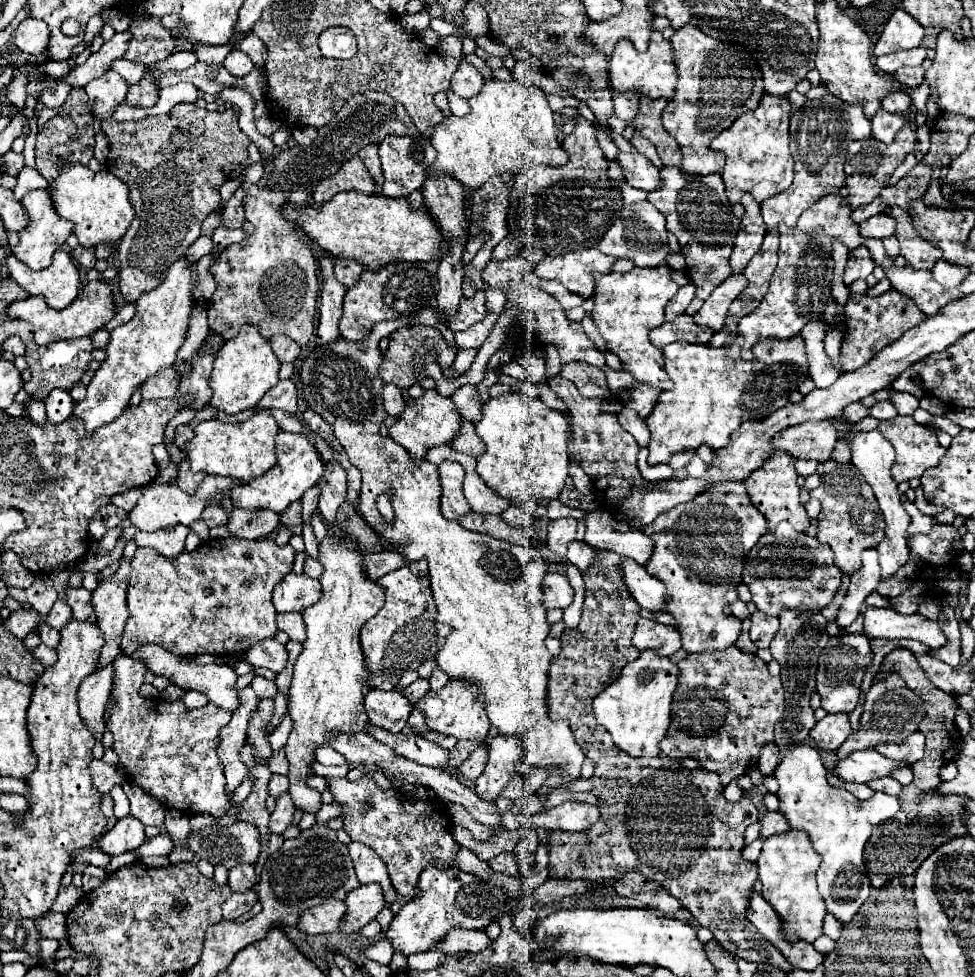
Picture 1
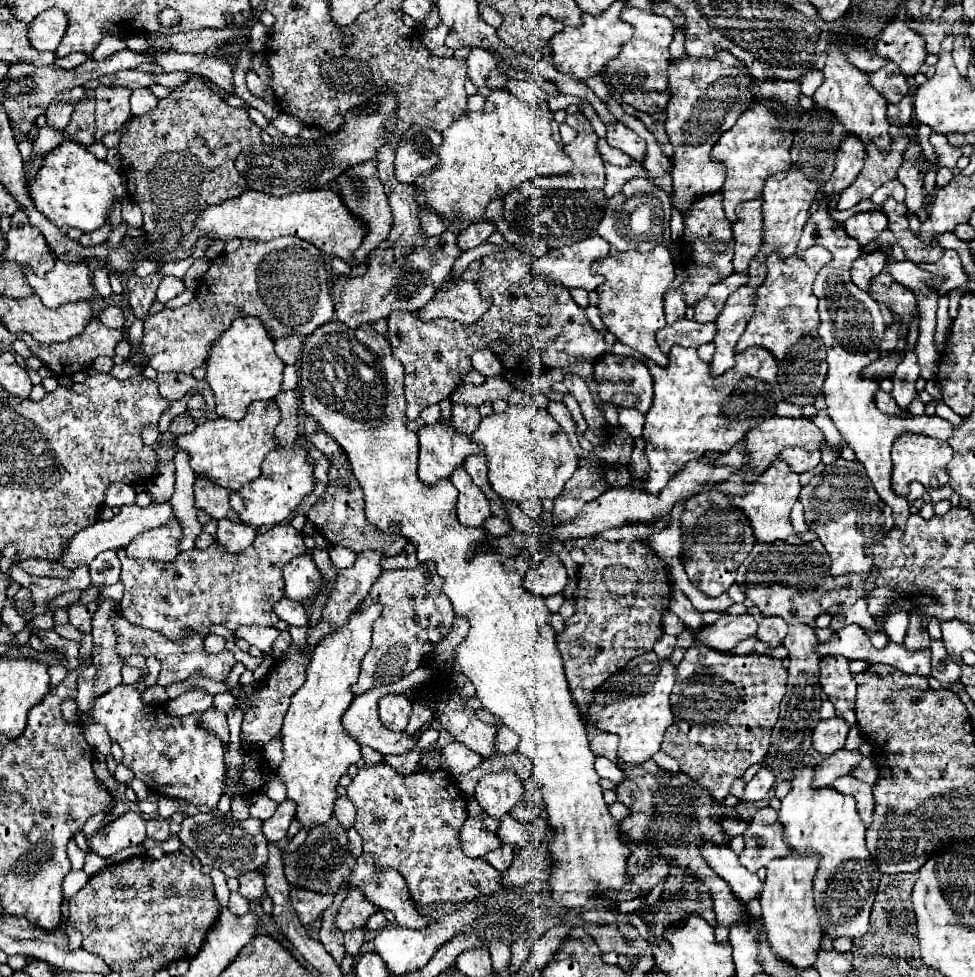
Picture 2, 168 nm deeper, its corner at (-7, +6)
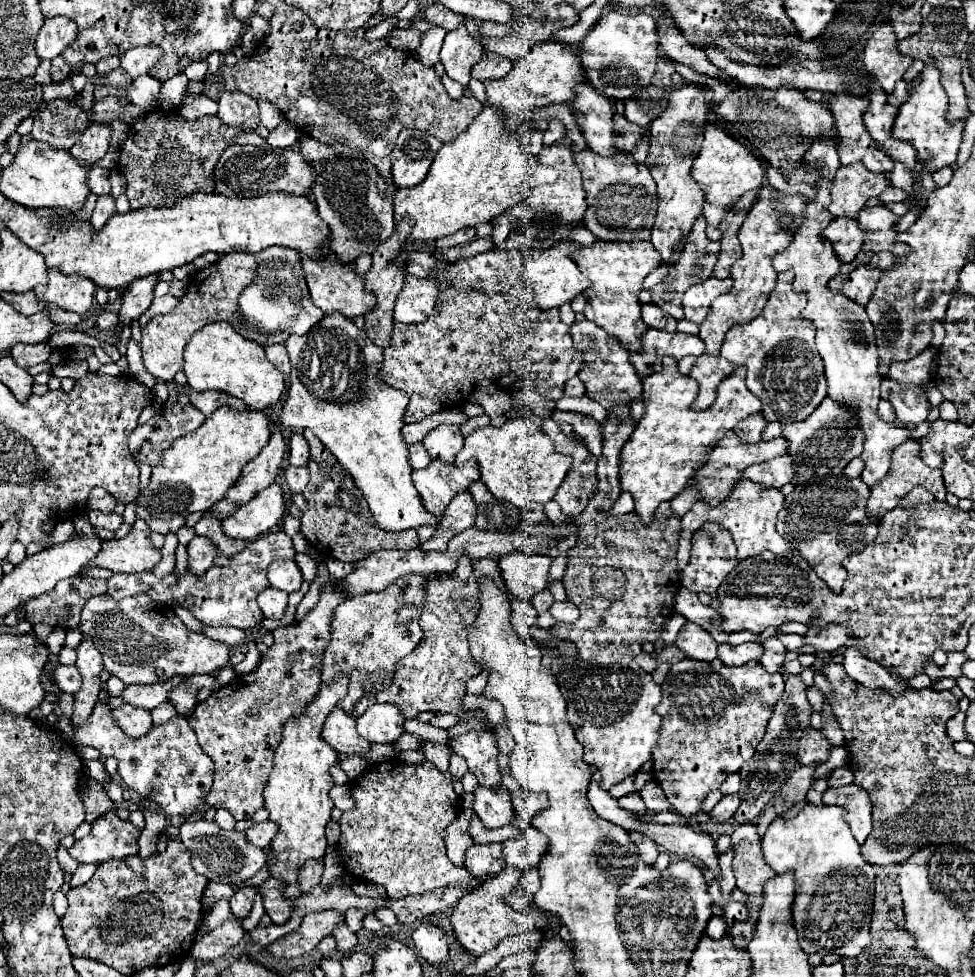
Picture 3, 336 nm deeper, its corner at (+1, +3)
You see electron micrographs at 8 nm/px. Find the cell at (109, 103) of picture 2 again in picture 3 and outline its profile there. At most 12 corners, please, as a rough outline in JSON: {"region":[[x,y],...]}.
{"region":[[88,125],[70,153],[92,167],[106,155],[112,125]]}

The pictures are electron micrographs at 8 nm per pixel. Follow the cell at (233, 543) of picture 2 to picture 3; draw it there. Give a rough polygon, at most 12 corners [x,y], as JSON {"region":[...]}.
{"region":[[196,535],[188,543],[188,571],[202,573],[220,551]]}

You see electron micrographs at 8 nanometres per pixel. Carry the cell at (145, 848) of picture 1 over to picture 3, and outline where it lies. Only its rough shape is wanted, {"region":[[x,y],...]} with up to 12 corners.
{"region":[[184,821],[180,841],[196,873],[242,883],[266,863],[244,831]]}

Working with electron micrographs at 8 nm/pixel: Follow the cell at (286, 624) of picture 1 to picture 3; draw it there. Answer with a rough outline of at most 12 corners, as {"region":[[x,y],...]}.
{"region":[[268,587],[258,595],[266,619],[280,621],[288,593]]}

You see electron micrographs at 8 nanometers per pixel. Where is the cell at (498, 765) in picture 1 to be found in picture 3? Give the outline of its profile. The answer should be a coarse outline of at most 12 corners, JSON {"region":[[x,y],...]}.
{"region":[[504,785],[476,787],[472,807],[488,829],[514,817]]}

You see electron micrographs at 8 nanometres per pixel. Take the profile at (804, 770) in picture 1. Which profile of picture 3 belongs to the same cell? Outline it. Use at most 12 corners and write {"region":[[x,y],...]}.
{"region":[[806,803],[762,839],[796,871],[800,947],[870,945],[874,867],[838,805]]}

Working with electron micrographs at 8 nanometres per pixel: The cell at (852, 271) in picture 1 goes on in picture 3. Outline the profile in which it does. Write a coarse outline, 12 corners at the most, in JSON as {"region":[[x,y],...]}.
{"region":[[860,265],[836,275],[832,287],[866,305],[880,269]]}

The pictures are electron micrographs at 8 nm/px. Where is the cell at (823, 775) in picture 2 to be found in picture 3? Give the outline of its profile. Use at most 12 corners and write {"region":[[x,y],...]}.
{"region":[[818,765],[792,771],[780,789],[788,805],[804,803]]}

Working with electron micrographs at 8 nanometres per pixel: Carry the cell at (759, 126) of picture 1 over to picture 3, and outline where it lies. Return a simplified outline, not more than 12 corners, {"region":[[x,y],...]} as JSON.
{"region":[[708,123],[692,177],[706,189],[702,215],[710,239],[722,213],[756,191],[766,163]]}

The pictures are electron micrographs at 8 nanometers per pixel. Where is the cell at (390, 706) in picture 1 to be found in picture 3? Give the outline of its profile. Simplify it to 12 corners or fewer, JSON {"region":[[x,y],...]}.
{"region":[[374,703],[356,719],[370,743],[394,743],[404,715],[390,703]]}

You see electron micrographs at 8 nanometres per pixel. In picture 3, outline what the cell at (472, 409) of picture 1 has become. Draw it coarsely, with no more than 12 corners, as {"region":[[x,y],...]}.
{"region":[[438,425],[422,443],[432,459],[454,461],[460,425]]}

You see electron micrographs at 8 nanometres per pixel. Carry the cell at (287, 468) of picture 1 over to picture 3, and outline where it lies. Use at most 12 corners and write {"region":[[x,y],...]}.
{"region":[[278,481],[222,521],[226,535],[254,539],[286,513]]}

